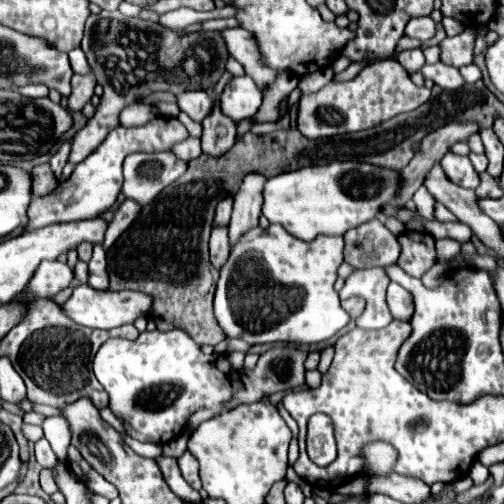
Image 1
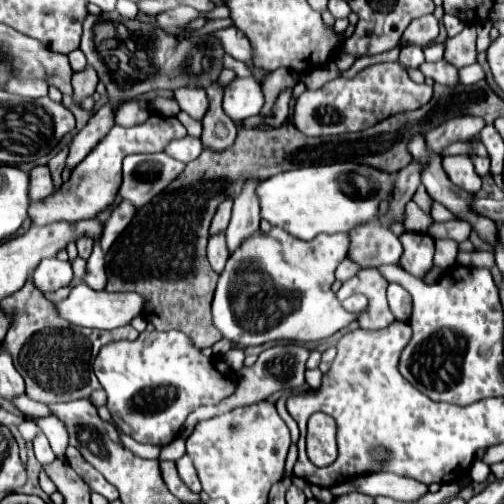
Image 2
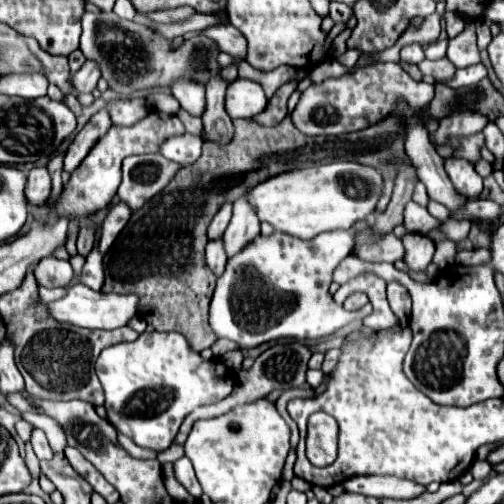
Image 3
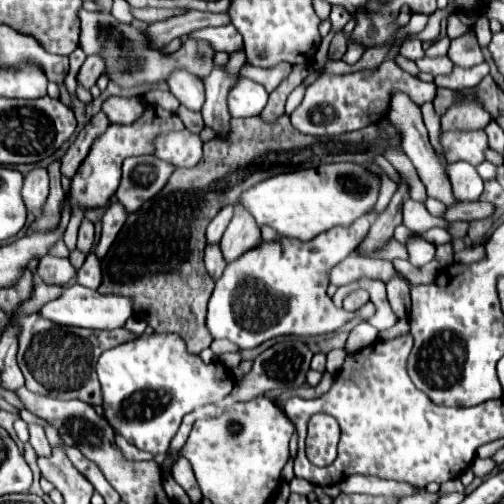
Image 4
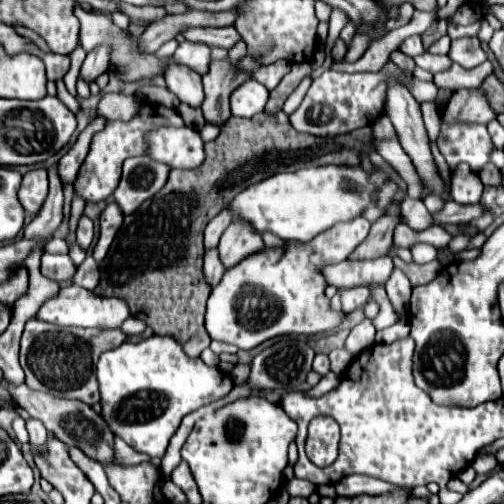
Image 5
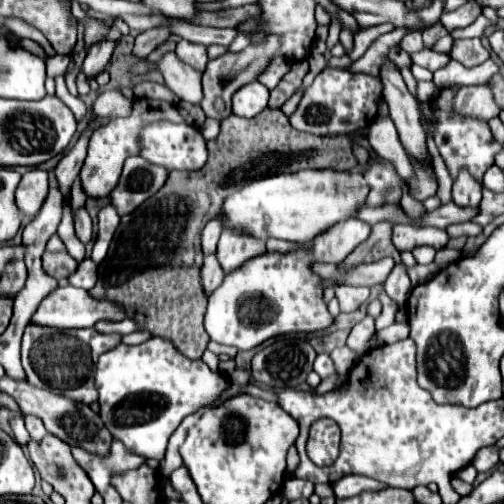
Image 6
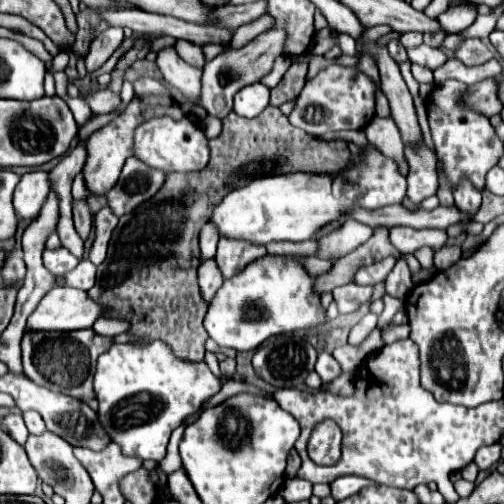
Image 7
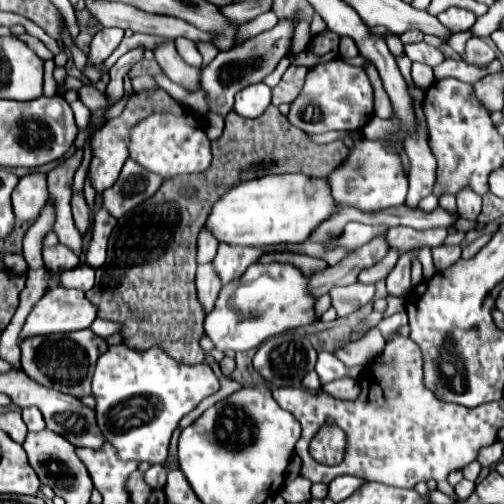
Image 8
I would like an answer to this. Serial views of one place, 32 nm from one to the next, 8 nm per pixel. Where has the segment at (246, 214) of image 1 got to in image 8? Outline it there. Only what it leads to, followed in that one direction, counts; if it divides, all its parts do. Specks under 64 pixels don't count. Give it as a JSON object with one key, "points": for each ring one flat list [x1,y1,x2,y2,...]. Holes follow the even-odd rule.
{"points":[[220,244,214,258,214,268,222,284,238,278,244,270,264,254,264,248,232,248,232,244]]}

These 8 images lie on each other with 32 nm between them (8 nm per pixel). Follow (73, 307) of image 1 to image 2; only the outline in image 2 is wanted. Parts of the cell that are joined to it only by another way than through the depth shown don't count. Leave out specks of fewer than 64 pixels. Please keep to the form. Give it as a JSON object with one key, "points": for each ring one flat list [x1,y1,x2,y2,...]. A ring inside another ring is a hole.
{"points":[[78,284,72,288,70,296,62,302,56,304,56,310,62,318,66,318,68,322,76,324,76,326,86,326,86,328,102,328,102,330,112,330,112,328,120,328,132,322,132,318,136,318,138,314,142,314,144,310,144,298,136,292,96,292,86,284]]}

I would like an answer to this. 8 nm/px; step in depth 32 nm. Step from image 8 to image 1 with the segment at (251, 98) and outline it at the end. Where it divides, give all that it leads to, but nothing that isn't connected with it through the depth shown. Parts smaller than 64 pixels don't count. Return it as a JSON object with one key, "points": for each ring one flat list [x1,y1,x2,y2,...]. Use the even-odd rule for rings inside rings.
{"points":[[250,76,232,78,220,96,220,110,228,114,234,122,254,116,260,104,262,94]]}

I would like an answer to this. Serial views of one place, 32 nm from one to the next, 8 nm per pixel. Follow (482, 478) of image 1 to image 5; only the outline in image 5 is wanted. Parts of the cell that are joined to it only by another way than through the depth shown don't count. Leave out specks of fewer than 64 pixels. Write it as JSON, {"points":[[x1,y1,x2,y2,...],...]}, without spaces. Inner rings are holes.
{"points":[[490,454,490,456,476,456,476,460,472,462,472,468,476,470,476,474,490,474,496,466,498,466,498,462,496,462,494,454]]}

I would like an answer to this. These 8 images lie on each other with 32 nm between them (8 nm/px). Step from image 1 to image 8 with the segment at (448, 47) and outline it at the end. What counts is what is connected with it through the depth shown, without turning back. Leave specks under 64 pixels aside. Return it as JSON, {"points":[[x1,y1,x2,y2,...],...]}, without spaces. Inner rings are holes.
{"points":[[470,38,466,42,464,54,460,58,464,62,468,62,468,64,486,64,486,62,494,60,496,54,494,54,494,50,482,38]]}

